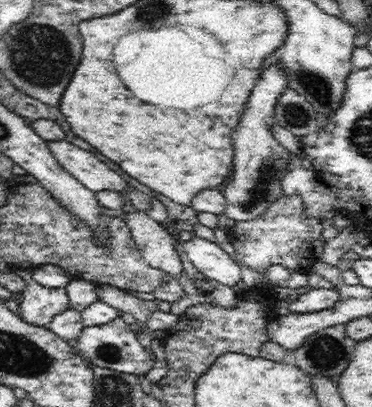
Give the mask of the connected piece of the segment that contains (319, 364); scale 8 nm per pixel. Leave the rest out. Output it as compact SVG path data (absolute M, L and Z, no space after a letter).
M344 323L330 325L308 335L294 350L296 365L308 375L324 375L338 382L356 344L347 334Z

